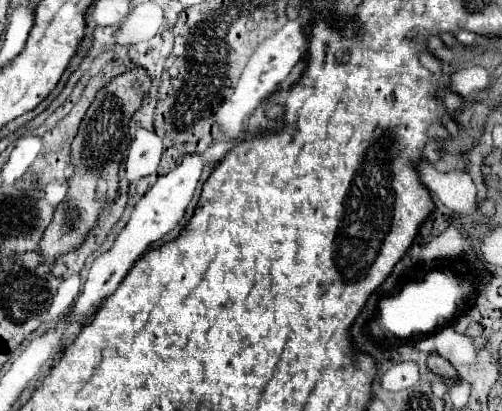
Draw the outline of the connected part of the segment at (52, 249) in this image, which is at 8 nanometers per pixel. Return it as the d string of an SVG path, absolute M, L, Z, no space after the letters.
M136 67L114 77L96 93L96 99L92 101L72 141L70 157L74 175L68 179L68 193L56 207L54 217L40 239L40 255L44 261L56 261L58 257L78 249L94 229L100 213L118 199L118 169L124 159L124 151L130 145L128 125L132 115L142 107L144 95L150 87L152 79L148 77L146 69Z

